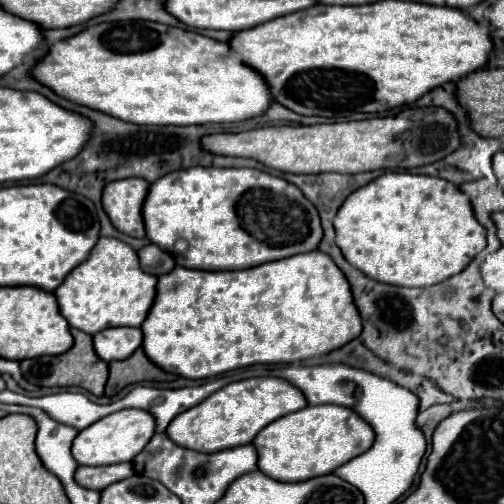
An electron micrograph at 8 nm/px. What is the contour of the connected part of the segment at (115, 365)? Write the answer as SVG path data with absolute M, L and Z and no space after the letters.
M138 348L138 352L134 352L130 358L126 358L124 362L110 362L110 376L108 376L108 384L106 384L106 396L112 396L112 392L120 392L124 386L128 384L136 384L136 382L168 382L174 380L174 374L164 372L162 368L158 368L156 364L152 364L144 350Z

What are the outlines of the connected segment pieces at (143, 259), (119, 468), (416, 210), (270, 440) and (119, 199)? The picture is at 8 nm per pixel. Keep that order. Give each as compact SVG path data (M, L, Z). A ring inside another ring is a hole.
M156 244L142 246L138 250L138 260L140 260L140 268L148 274L154 274L154 276L162 276L176 266L174 256L170 256L168 252L158 248ZM158 270L160 270L160 274L158 274Z
M110 464L110 466L80 466L76 480L80 486L104 490L106 486L120 482L134 474L132 464Z
M386 172L370 184L352 192L340 206L336 218L336 244L344 258L366 276L392 286L434 286L464 270L470 260L486 248L486 232L476 222L460 184L420 174Z
M322 404L306 406L274 420L254 438L254 446L258 450L258 468L266 472L266 476L298 482L334 472L338 466L364 454L374 444L374 438L376 434L372 426L364 422L352 408Z
M142 178L114 180L102 190L102 208L108 214L114 228L122 234L144 238L142 202L148 192L148 182Z

